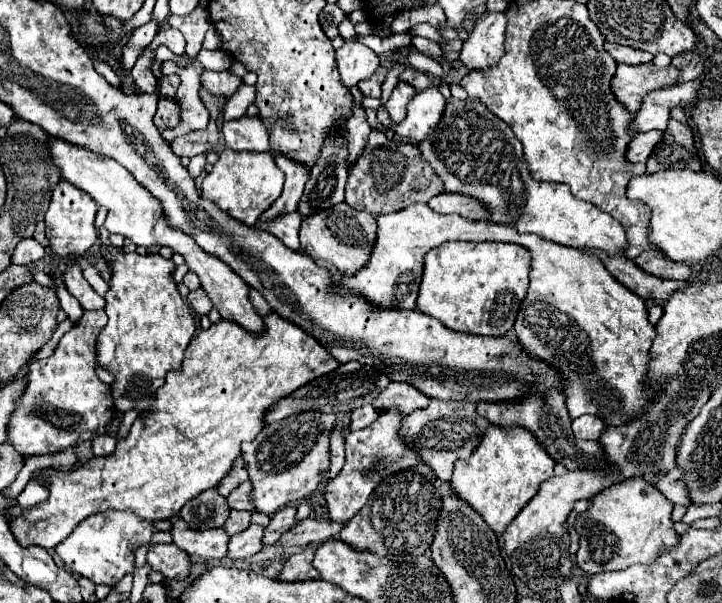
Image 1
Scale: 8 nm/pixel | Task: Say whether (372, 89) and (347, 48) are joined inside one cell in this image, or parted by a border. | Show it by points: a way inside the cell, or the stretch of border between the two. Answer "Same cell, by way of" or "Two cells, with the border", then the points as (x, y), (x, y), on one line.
Two cells, with the border (358, 86), (360, 84), (360, 81), (370, 79), (370, 77), (372, 77), (372, 75), (374, 75), (374, 73), (380, 68), (381, 64)

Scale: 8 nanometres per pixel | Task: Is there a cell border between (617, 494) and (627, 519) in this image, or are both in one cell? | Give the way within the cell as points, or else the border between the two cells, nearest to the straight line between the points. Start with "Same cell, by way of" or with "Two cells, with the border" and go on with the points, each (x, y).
Same cell, by way of (625, 507), (625, 519)

